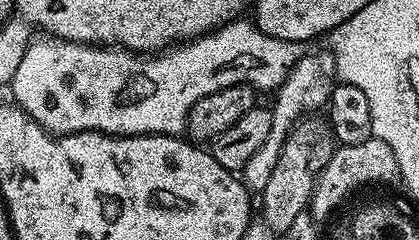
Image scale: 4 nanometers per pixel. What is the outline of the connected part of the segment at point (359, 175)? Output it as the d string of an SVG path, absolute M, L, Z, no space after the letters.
M372 135L369 139L365 139L365 143L339 145L327 166L320 169L318 177L315 178L309 216L312 221L322 223L354 189L359 189L362 185L379 185L382 181L396 180L398 177L397 159L393 155L389 143Z

